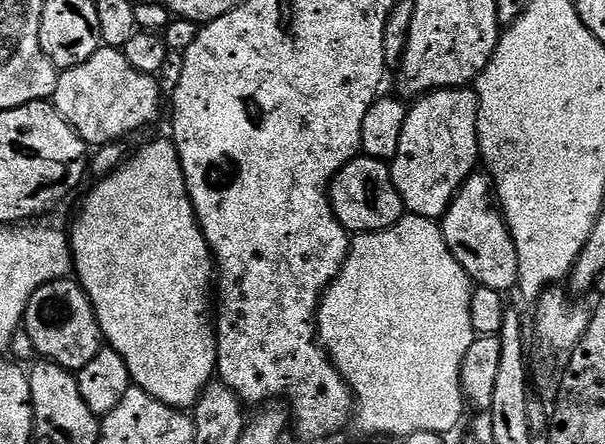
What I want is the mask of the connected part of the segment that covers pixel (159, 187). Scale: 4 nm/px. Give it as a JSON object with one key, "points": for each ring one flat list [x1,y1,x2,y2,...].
{"points":[[173,139,154,140,151,144,144,145,131,160,130,157,123,159,113,172,103,175,99,180,102,181,87,194,86,201,82,204,82,213,79,214,74,229,69,229,68,232,76,279,82,285,86,297,89,298,90,304,94,308,105,343,114,348,116,354,120,354,120,358,124,358,133,387,152,394,152,398,167,404,170,408,193,409,194,403,202,397,203,390,207,384,211,383,216,372,218,333,216,320,212,315,212,281,216,276,216,265,210,250,210,243,206,240,202,227,198,224,198,215,194,212,194,204,190,201,190,195,186,189,186,179,178,148]]}

